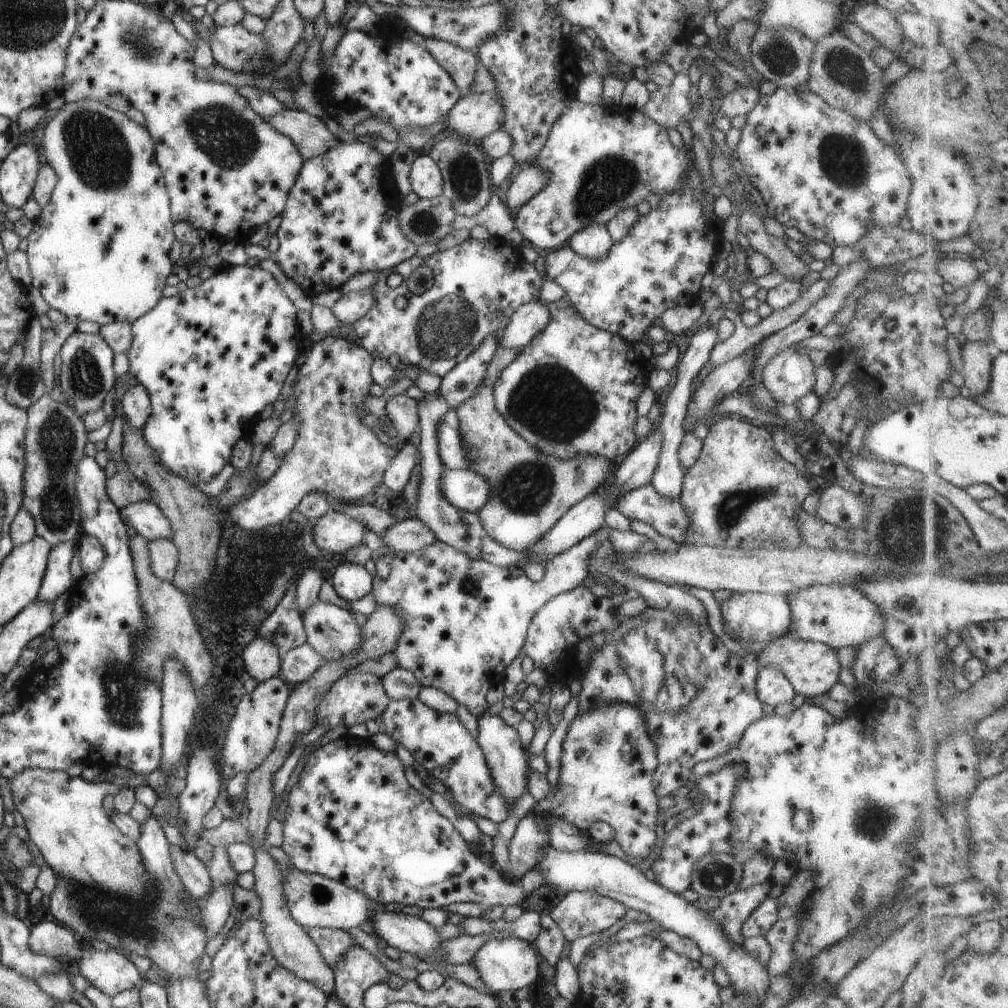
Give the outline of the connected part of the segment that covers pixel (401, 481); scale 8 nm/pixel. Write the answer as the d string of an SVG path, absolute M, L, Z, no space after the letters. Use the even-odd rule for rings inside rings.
M407 442L403 450L396 453L392 462L388 465L383 476L383 483L393 490L402 491L409 483L417 461L418 449L410 442Z

